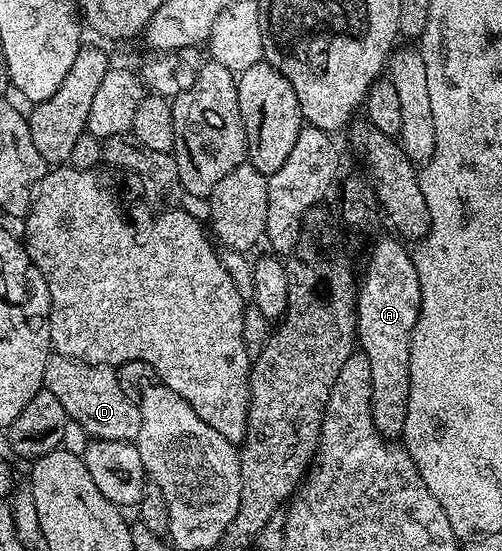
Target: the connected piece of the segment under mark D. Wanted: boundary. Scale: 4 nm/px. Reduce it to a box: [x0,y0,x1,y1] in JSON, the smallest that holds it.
[43,352,141,442]

